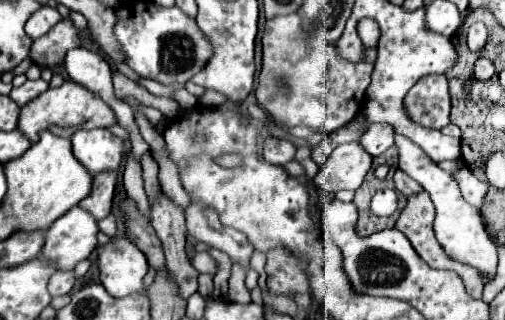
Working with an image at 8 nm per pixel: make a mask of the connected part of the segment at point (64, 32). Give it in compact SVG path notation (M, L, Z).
M63 18L45 36L33 40L31 60L41 68L61 66L67 50L77 48L77 46L79 46L77 30L75 30L71 20Z

